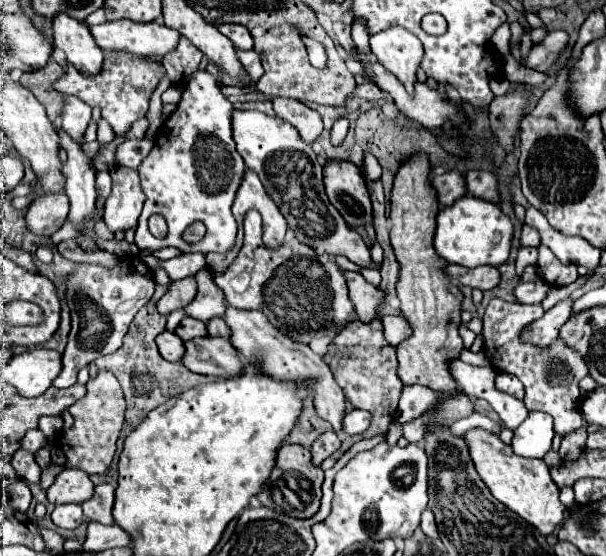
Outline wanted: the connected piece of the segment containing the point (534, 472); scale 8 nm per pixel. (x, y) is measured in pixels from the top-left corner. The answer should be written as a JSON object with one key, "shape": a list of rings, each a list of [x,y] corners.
{"shape":[[[473,428],[465,432],[463,440],[467,442],[477,474],[501,504],[505,504],[523,520],[539,528],[539,532],[543,532],[545,536],[549,536],[563,522],[565,506],[559,502],[559,488],[551,480],[549,468],[543,460],[517,456],[511,444],[505,444],[497,434],[483,428]]]}

